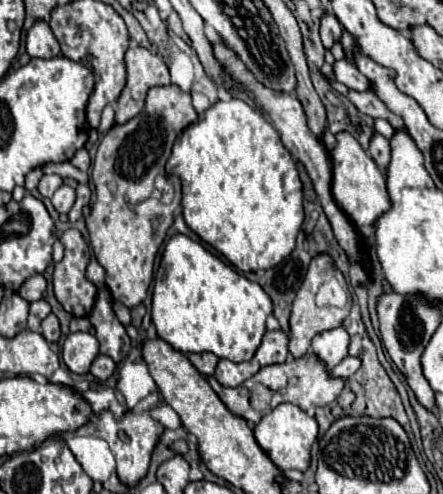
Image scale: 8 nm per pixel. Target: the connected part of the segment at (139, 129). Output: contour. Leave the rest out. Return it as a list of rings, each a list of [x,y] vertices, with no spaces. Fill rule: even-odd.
[[[176,85],[152,87],[144,111],[124,125],[114,125],[102,137],[102,145],[98,145],[92,163],[96,197],[86,225],[94,257],[106,271],[106,287],[110,289],[112,299],[124,303],[128,309],[144,301],[152,281],[154,257],[172,223],[174,205],[162,205],[160,201],[150,199],[154,179],[164,171],[178,133],[194,121],[196,111],[190,103],[190,93],[180,91]]]

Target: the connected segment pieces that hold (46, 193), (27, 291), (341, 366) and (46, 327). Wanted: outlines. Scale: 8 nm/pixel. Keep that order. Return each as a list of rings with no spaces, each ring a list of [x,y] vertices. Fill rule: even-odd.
[[[42,175],[38,183],[38,191],[42,193],[42,197],[52,197],[60,185],[62,185],[62,179],[58,175]]]
[[[34,275],[22,285],[18,295],[22,295],[26,301],[32,303],[32,301],[38,301],[44,291],[46,291],[46,279],[42,275]]]
[[[348,355],[348,357],[344,357],[344,359],[332,369],[332,375],[334,375],[334,377],[344,377],[344,379],[348,379],[348,377],[352,377],[352,375],[360,369],[360,365],[362,365],[362,361],[360,361],[358,357]]]
[[[50,313],[44,321],[42,321],[42,335],[48,343],[52,341],[58,341],[60,337],[60,323],[58,323],[58,317],[54,313]]]

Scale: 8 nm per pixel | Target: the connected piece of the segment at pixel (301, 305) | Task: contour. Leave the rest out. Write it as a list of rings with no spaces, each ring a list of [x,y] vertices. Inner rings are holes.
[[[316,255],[310,261],[308,273],[304,277],[304,283],[302,283],[302,287],[296,293],[296,299],[292,303],[292,315],[290,315],[290,345],[288,345],[292,357],[304,357],[308,353],[308,349],[310,349],[312,337],[322,333],[322,331],[326,331],[326,329],[334,329],[334,327],[342,325],[344,317],[350,311],[350,307],[344,307],[344,309],[338,309],[338,307],[316,307],[316,303],[314,303],[314,295],[316,295],[318,287],[324,283],[324,279],[328,277],[328,271],[330,271],[332,263],[334,261],[328,255]]]

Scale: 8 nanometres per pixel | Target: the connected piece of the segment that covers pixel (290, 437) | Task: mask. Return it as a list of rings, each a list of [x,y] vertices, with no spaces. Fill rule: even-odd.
[[[282,403],[276,409],[268,411],[262,421],[254,427],[254,437],[260,449],[280,467],[280,469],[300,469],[306,471],[310,465],[310,447],[318,437],[318,423],[314,417],[308,417],[300,407]]]

